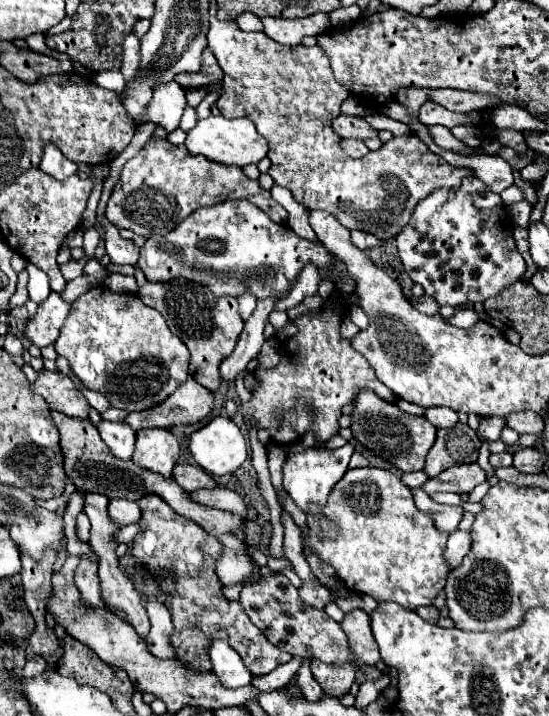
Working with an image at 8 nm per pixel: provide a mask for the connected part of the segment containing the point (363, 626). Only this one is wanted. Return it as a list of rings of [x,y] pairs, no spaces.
[[[351,611],[345,615],[345,619],[341,621],[341,627],[345,631],[345,635],[349,637],[349,647],[351,653],[355,655],[359,665],[375,665],[381,655],[377,649],[377,643],[373,639],[371,627],[369,627],[369,615],[365,611]]]

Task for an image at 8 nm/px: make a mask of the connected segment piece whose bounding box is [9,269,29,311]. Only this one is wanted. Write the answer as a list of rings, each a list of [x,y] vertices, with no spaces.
[[[24,269],[18,274],[16,292],[12,295],[12,297],[9,300],[9,311],[13,309],[13,307],[24,306],[24,303],[29,299],[28,292],[26,291],[27,281],[28,274],[26,272],[26,269]]]

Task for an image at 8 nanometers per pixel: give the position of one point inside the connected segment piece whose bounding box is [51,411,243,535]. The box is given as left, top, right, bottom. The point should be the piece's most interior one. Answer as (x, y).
(88, 463)

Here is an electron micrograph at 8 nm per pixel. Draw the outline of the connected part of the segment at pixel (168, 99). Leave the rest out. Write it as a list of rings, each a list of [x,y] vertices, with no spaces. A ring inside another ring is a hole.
[[[171,81],[171,85],[159,85],[159,89],[155,89],[151,105],[147,107],[145,121],[159,123],[167,133],[171,133],[179,127],[185,105],[187,101],[181,85],[177,85],[175,81]]]

